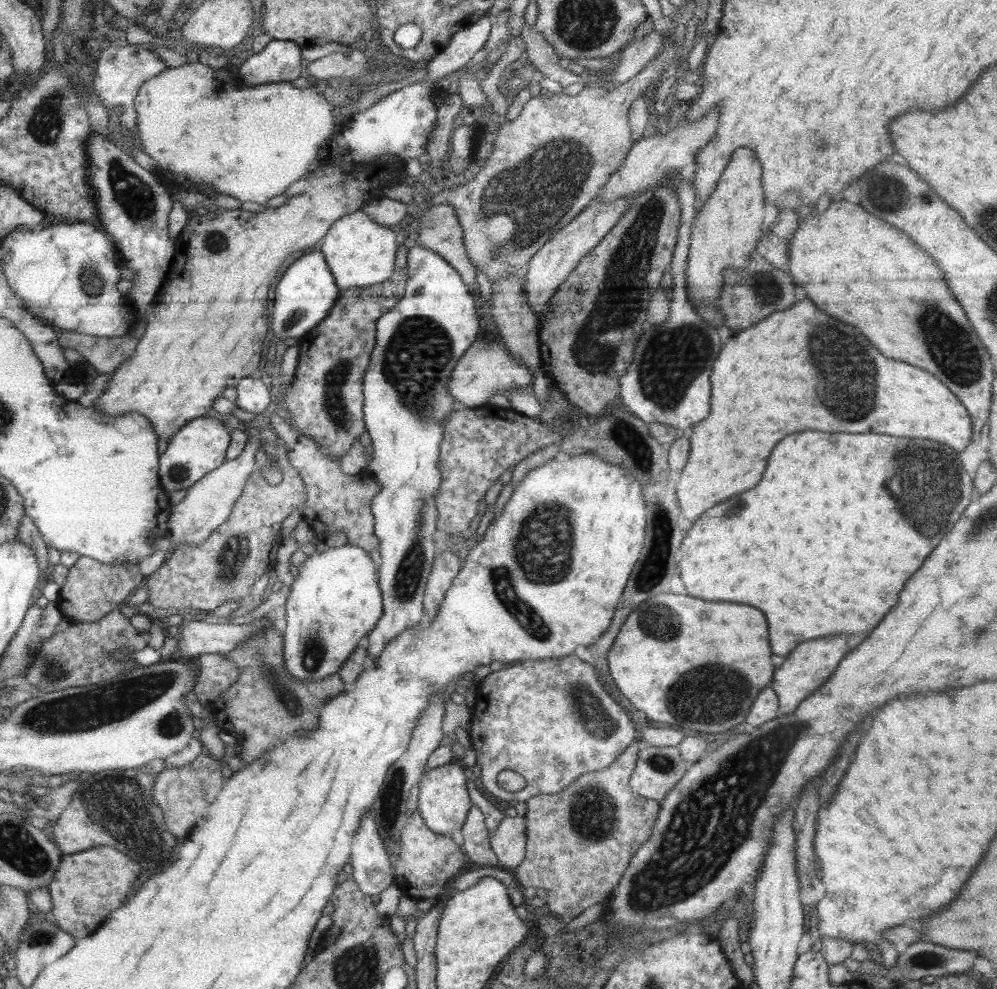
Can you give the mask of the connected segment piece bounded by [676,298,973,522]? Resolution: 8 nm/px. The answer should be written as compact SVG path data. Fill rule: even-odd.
M808 298L794 304L788 312L775 312L756 326L738 333L726 334L710 373L712 400L710 414L700 424L692 426L688 461L678 474L676 502L686 520L696 522L710 506L716 506L732 494L740 494L756 486L762 478L766 460L774 444L784 434L800 432L806 428L822 432L876 432L890 436L930 438L958 450L965 449L972 438L972 420L967 408L943 383L906 362L884 358L858 328L846 326L844 322L818 310ZM870 360L874 368L874 404L870 408Z

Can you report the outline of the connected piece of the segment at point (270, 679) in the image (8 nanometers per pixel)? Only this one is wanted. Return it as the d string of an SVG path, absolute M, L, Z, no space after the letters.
M273 624L252 633L236 649L223 655L239 668L238 679L205 708L224 731L237 738L242 746L238 757L243 763L261 759L268 746L280 739L300 733L305 736L316 729L320 706L345 690L337 672L318 681L300 681L292 677L284 665L283 635Z

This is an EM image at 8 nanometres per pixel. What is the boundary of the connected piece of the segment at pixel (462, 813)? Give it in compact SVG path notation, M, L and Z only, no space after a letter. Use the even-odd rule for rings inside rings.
M455 759L451 763L428 770L419 783L418 812L428 828L435 833L450 836L454 829L462 828L473 802L467 791L469 770Z

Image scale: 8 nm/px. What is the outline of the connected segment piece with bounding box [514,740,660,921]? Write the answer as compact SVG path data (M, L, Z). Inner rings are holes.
M640 740L632 742L605 770L581 775L556 794L538 794L526 801L526 856L514 870L515 879L522 890L543 888L547 891L543 904L553 915L569 921L592 904L607 899L612 890L618 887L633 854L650 838L652 826L656 824L660 813L660 802L636 794L629 786L642 746Z

